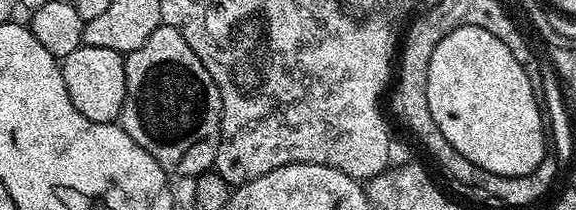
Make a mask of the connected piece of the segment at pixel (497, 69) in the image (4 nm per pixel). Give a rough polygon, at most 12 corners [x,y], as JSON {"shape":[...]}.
{"shape":[[463,25],[427,64],[429,111],[477,167],[549,153],[516,50]]}

